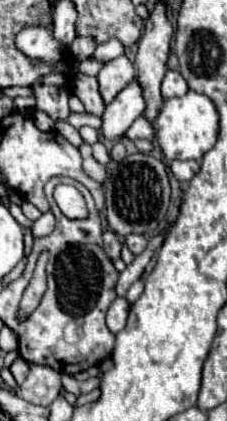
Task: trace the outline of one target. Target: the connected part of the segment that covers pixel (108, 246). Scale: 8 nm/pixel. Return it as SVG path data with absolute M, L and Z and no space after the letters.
M107 231L107 233L103 235L103 249L105 249L105 253L107 253L107 257L109 257L111 261L119 259L119 255L121 255L121 241L117 239L115 233Z

